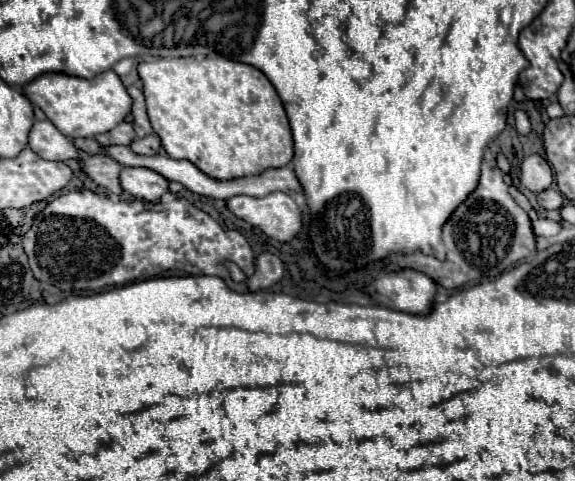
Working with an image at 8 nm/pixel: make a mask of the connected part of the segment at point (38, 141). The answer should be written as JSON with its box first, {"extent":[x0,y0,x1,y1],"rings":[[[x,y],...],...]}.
{"extent":[29,120,79,160],"rings":[[[37,120],[29,132],[29,148],[35,150],[45,160],[71,160],[79,156],[73,140],[63,136],[53,122]]]}

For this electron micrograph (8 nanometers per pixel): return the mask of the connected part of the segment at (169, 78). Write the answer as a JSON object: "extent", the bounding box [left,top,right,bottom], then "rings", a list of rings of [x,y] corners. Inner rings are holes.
{"extent":[139,58,293,180],"rings":[[[171,58],[141,62],[139,76],[143,80],[149,122],[171,158],[189,160],[215,180],[255,176],[267,168],[283,168],[293,160],[293,134],[283,102],[267,76],[255,66],[227,58],[205,58],[201,62],[195,58]]]}

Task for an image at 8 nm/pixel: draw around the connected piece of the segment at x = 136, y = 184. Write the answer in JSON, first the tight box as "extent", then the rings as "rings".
{"extent":[121,168,169,202],"rings":[[[123,168],[121,186],[131,196],[147,202],[157,202],[169,192],[169,180],[149,168]]]}

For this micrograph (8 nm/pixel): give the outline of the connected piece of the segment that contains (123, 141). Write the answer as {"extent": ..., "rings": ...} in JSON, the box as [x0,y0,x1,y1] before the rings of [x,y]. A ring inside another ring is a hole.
{"extent":[95,122,135,146],"rings":[[[121,122],[113,130],[109,130],[105,134],[97,134],[95,138],[101,146],[115,146],[115,144],[129,146],[135,140],[135,132],[133,132],[133,126],[129,122]]]}

